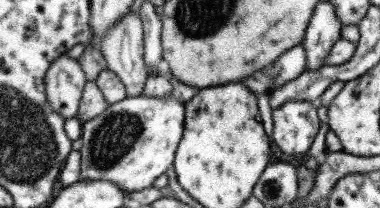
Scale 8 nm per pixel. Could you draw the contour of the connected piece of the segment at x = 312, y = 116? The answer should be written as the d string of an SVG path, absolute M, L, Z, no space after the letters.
M305 100L285 102L271 112L272 138L281 154L297 156L311 146L320 124L316 104Z

